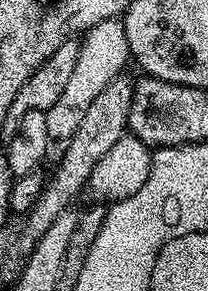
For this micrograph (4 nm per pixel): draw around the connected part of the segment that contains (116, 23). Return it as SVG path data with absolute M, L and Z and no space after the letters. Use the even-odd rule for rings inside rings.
M120 18L99 21L89 31L84 32L80 42L79 61L75 61L75 69L71 72L71 78L67 81L63 93L59 93L59 101L51 105L45 112L47 117L47 133L50 140L68 141L73 136L75 121L87 113L87 105L95 101L102 86L111 79L118 78L125 67L125 62L130 62L131 56L128 47L127 35L124 33L124 25Z

